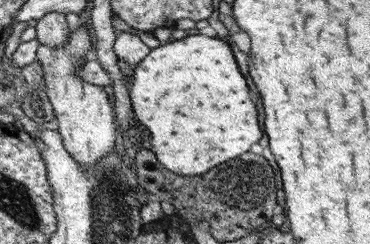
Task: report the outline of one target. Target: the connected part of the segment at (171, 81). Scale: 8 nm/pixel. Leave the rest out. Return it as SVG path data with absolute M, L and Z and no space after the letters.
M188 35L175 43L153 48L139 65L134 66L130 102L137 119L149 129L151 151L157 161L177 175L203 175L219 163L249 151L251 145L263 137L257 107L249 97L247 79L239 73L229 45L207 35Z

